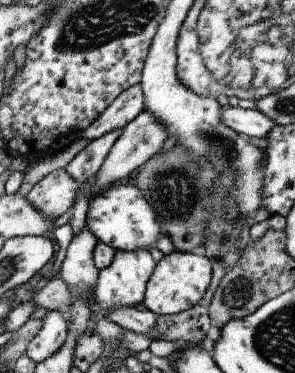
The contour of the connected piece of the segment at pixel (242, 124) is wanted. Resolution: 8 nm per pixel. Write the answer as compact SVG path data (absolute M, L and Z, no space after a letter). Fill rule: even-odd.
M230 105L221 106L221 122L239 135L258 139L267 138L269 130L275 126L275 122L267 118L261 110L244 110Z

